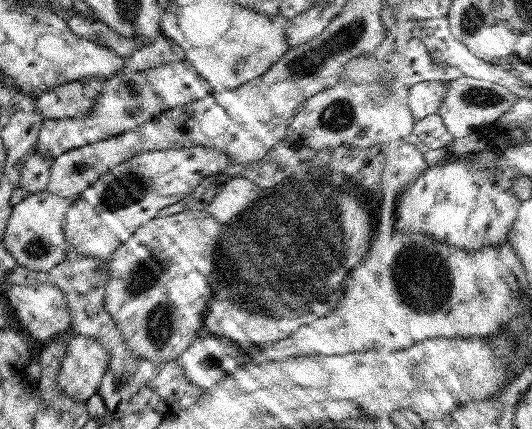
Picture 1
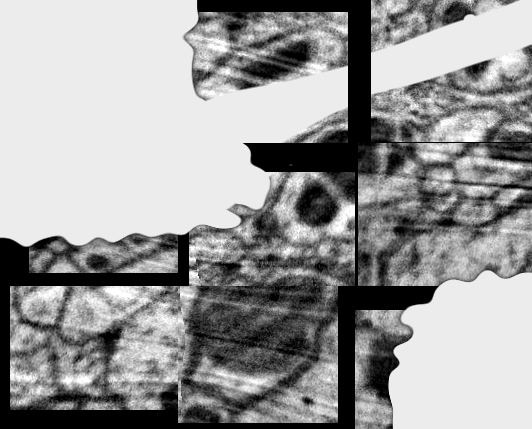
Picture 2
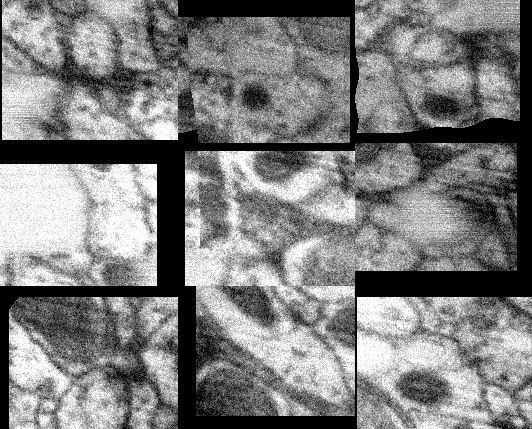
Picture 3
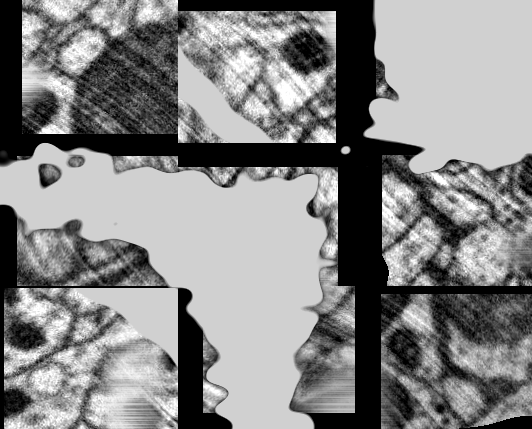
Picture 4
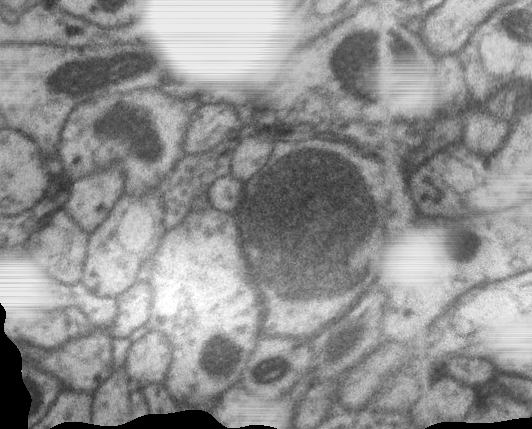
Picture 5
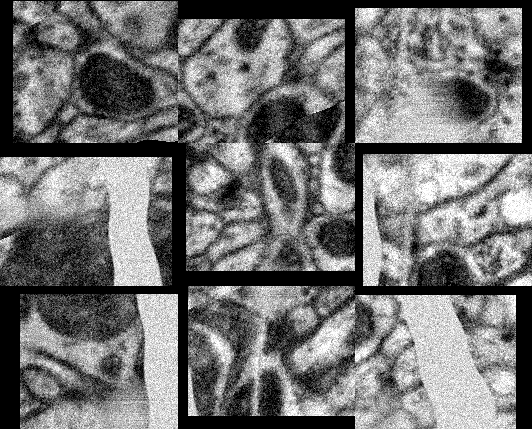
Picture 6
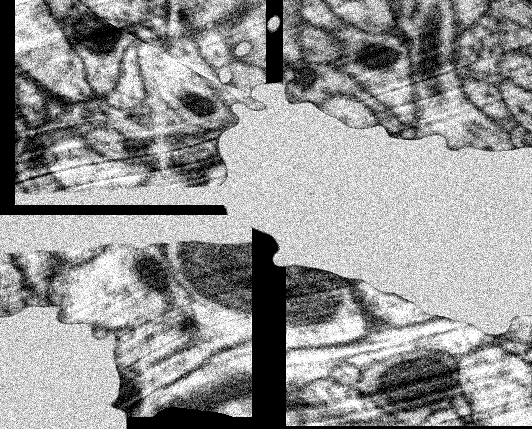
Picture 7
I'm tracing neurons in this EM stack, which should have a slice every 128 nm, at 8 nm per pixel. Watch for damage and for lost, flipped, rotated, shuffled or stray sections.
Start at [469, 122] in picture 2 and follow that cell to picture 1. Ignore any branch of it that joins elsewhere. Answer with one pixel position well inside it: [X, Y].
[426, 98]

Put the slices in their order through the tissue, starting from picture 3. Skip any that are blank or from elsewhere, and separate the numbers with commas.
3, 7, 6, 4, 1, 2, 5

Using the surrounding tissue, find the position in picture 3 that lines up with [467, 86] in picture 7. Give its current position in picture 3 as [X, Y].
[148, 122]

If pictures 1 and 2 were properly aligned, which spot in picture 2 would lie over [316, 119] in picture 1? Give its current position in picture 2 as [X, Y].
[292, 207]

